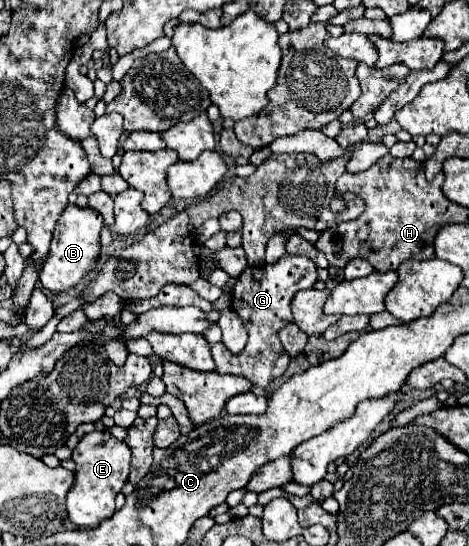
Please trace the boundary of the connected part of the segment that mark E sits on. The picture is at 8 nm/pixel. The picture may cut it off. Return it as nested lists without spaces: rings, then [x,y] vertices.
[[[90,432],[72,450],[72,460],[76,462],[76,482],[66,496],[68,516],[80,528],[96,528],[114,514],[114,498],[126,484],[130,472],[130,448],[108,432]]]

